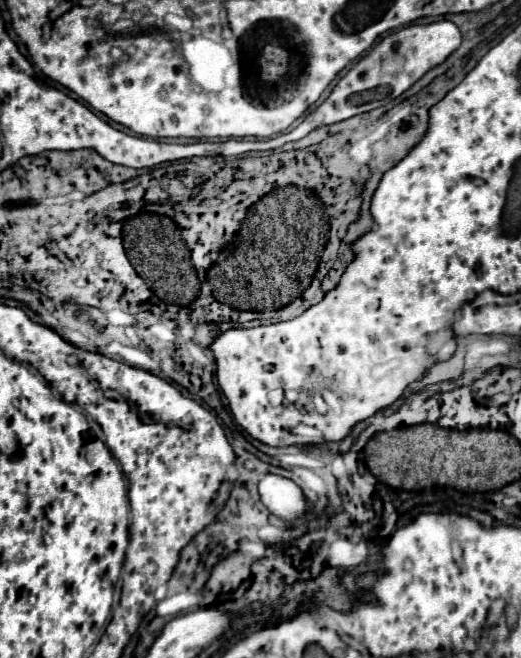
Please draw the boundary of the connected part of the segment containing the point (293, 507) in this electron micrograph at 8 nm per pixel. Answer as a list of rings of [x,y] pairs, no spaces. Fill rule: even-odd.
[[[273,473],[263,477],[261,499],[273,515],[292,524],[303,518],[310,509],[303,491],[291,479],[285,479]]]

